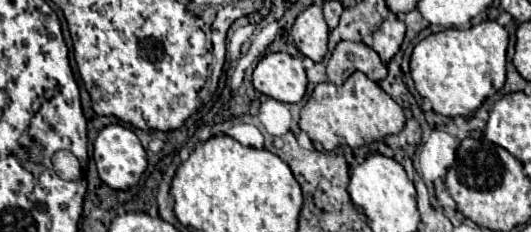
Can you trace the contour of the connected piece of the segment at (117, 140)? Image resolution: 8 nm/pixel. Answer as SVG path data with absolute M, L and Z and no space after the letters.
M120 123L114 125L106 125L102 131L98 131L98 137L94 141L94 163L98 169L100 179L110 185L112 189L128 189L132 185L138 183L140 175L144 173L148 161L146 161L146 151L140 143L140 139L136 137L136 133Z

